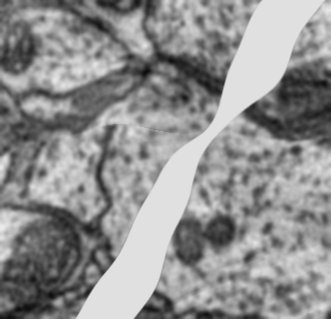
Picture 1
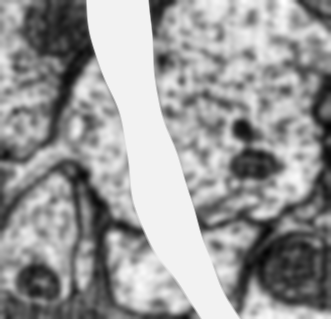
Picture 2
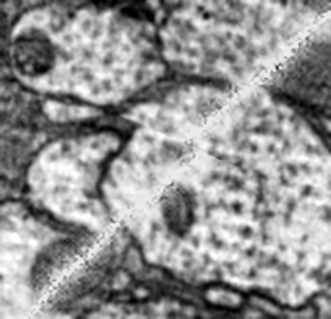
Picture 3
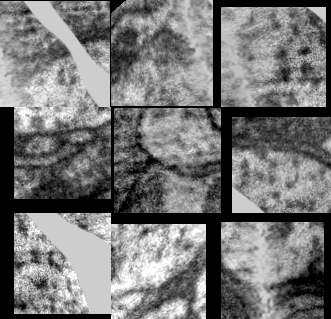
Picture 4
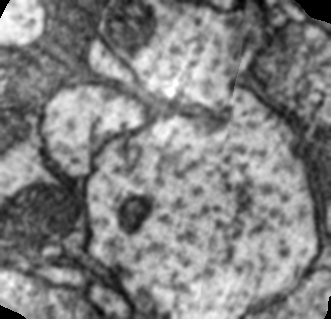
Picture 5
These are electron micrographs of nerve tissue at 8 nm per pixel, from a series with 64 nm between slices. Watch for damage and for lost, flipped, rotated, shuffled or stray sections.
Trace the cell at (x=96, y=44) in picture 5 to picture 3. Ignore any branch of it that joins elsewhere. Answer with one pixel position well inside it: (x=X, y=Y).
(x=58, y=113)

